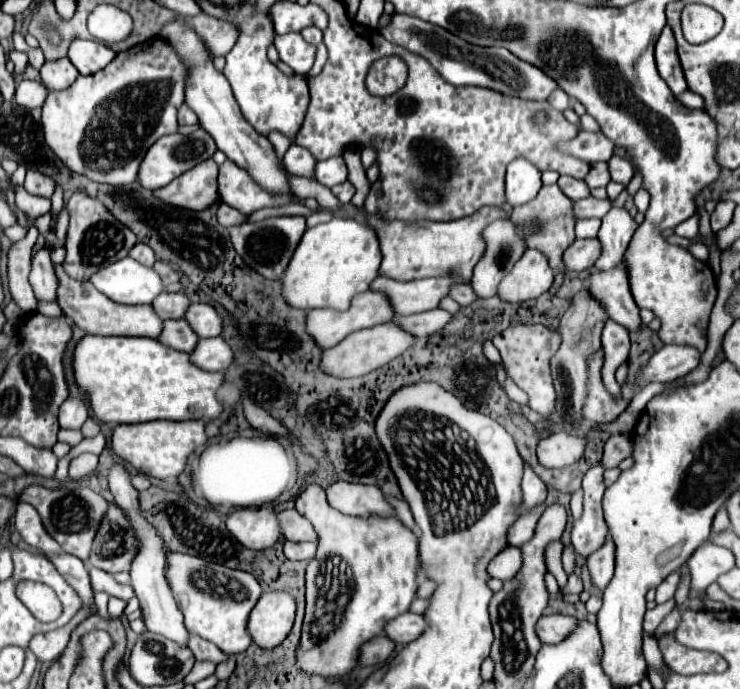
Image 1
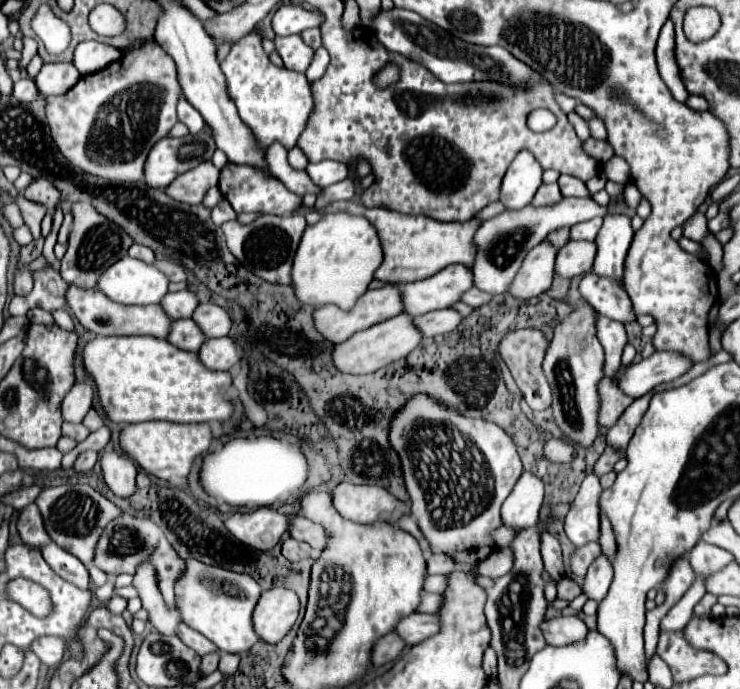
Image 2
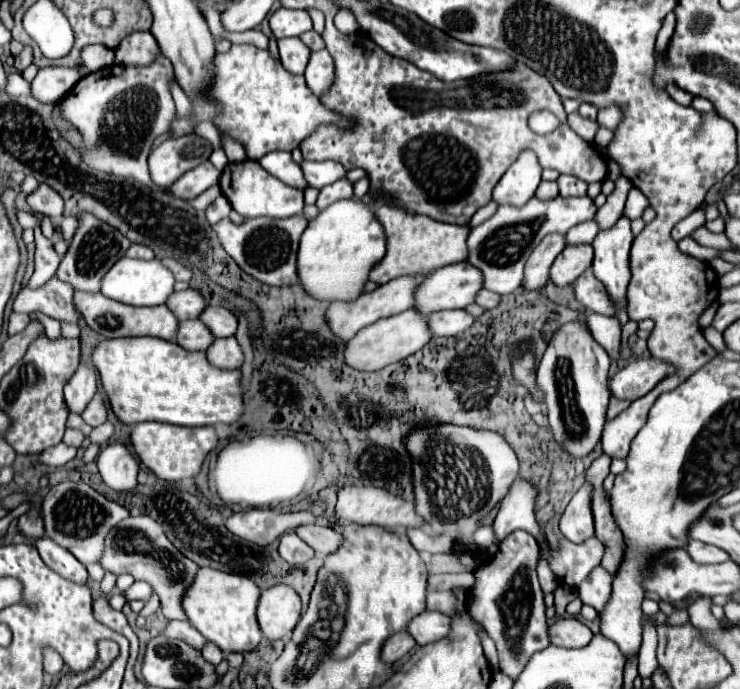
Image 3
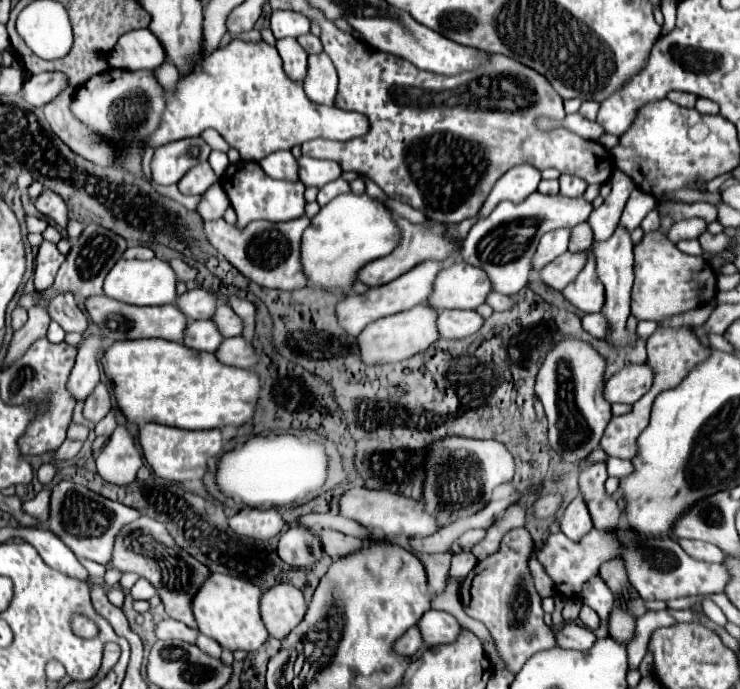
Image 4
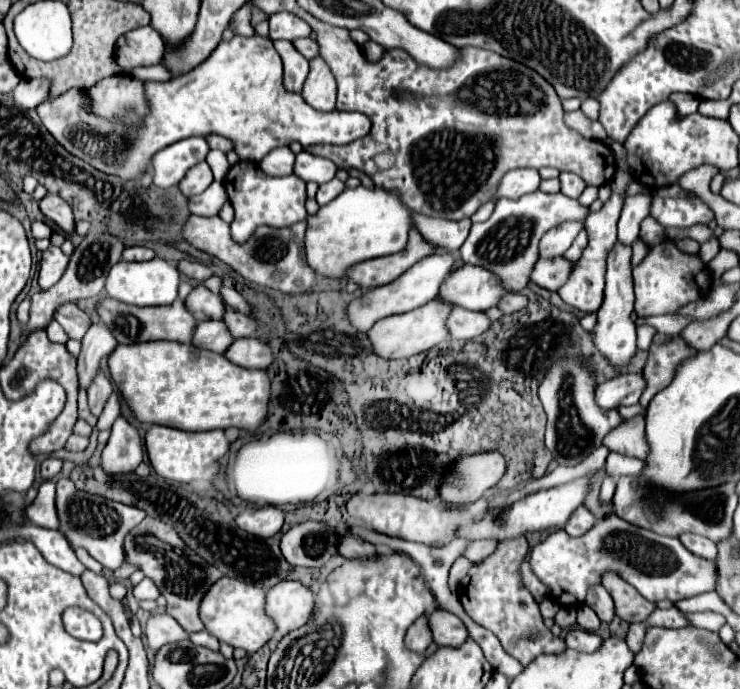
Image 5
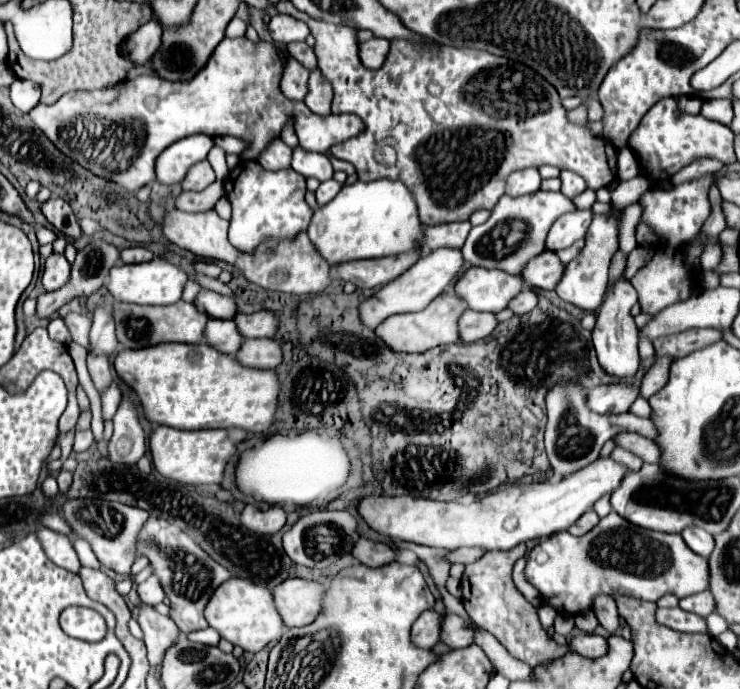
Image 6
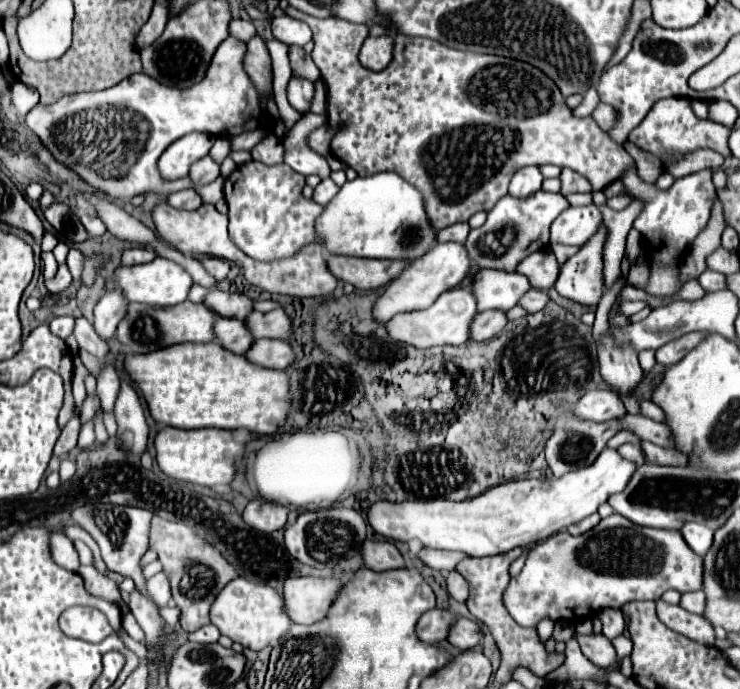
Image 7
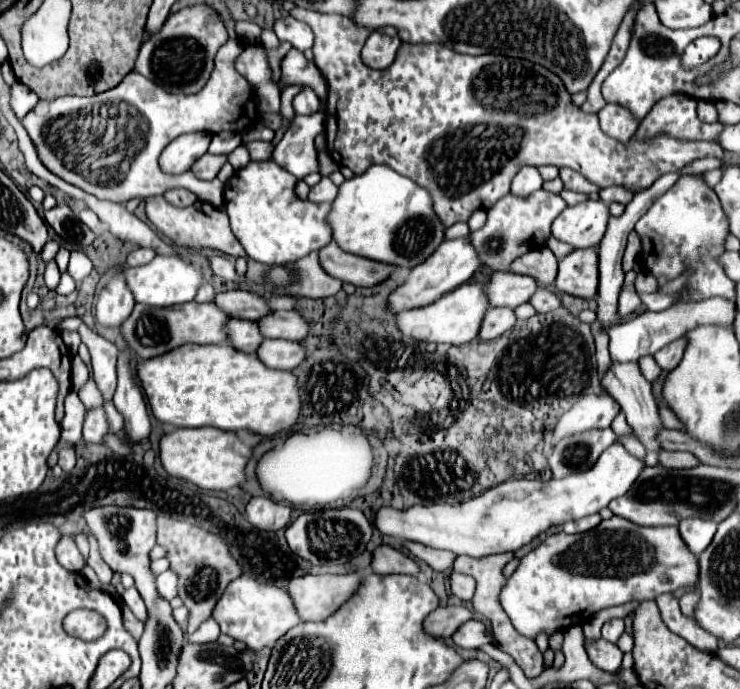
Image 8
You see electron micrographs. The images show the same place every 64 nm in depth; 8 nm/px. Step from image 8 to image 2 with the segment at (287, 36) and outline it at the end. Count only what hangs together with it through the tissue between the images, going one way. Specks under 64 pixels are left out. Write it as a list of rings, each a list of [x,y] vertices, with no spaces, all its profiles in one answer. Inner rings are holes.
[[[282,4],[272,18],[272,26],[278,36],[300,34],[306,28],[314,28],[322,24],[324,24],[324,16],[320,12],[310,12],[296,4]]]

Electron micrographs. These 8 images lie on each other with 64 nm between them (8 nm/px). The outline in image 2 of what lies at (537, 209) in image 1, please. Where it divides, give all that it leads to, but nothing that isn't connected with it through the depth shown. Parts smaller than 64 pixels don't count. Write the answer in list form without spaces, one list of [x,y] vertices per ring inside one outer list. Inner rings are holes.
[[[542,184],[532,200],[532,206],[554,206],[554,202],[560,202],[562,194],[558,184]],[[570,228],[566,230],[554,230],[554,234],[550,234],[550,238],[546,238],[544,242],[550,242],[552,246],[558,246],[558,250],[562,246],[566,246],[566,242],[570,240]]]

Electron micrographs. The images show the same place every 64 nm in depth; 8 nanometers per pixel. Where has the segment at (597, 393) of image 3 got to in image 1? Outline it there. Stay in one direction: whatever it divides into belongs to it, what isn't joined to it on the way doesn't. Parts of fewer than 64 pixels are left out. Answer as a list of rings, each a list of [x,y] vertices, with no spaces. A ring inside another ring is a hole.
[[[582,288],[580,292],[574,294],[572,306],[566,310],[566,314],[560,320],[560,330],[562,330],[562,346],[554,354],[550,362],[552,378],[554,378],[554,388],[556,388],[556,412],[560,414],[562,422],[580,422],[582,420],[582,404],[586,398],[586,358],[600,348],[600,336],[602,328],[608,320],[606,310],[602,310],[600,302],[594,302],[590,298],[590,292]]]

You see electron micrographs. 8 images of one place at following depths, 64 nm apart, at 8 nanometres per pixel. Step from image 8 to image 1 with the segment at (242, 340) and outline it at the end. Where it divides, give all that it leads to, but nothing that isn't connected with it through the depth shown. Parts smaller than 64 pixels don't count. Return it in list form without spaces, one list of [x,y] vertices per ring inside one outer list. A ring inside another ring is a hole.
[[[166,320],[162,326],[162,338],[158,342],[168,348],[190,354],[190,350],[194,350],[198,344],[198,336],[186,320]]]

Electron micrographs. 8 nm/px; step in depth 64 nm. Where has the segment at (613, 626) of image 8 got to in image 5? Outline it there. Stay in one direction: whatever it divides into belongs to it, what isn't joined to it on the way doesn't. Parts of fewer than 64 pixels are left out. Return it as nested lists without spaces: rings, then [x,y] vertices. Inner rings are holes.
[[[602,584],[590,586],[590,594],[586,594],[586,604],[598,614],[598,618],[602,622],[612,622],[612,618],[614,618],[614,600],[610,598],[608,590]]]

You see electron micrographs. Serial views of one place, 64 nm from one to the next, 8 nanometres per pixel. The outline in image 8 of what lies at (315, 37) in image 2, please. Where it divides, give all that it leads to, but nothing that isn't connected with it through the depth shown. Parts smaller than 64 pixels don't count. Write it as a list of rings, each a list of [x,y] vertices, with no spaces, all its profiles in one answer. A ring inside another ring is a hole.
[[[292,48],[282,60],[282,82],[286,86],[288,84],[308,84],[310,88],[314,88],[320,100],[326,100],[326,94],[328,94],[326,80],[322,78],[320,70],[310,60],[304,58],[300,50]]]

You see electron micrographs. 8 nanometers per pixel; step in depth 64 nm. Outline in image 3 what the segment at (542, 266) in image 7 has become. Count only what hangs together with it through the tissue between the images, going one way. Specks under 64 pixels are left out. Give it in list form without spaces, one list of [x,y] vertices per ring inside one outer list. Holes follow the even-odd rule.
[[[568,244],[554,260],[550,268],[550,280],[556,286],[572,284],[584,270],[590,268],[592,262],[592,244]]]

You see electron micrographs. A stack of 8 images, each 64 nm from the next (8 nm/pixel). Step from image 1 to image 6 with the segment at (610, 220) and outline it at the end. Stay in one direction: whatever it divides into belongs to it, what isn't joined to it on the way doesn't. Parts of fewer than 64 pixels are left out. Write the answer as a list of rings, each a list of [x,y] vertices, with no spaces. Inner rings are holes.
[[[616,250],[616,254],[612,256],[610,262],[610,290],[606,292],[606,300],[600,306],[600,310],[596,312],[596,326],[592,330],[592,342],[600,360],[600,366],[620,378],[620,380],[628,380],[634,376],[634,372],[638,370],[638,328],[634,324],[634,318],[630,314],[632,306],[638,302],[638,294],[634,290],[634,286],[624,278],[624,268],[626,268],[626,254],[622,250]]]

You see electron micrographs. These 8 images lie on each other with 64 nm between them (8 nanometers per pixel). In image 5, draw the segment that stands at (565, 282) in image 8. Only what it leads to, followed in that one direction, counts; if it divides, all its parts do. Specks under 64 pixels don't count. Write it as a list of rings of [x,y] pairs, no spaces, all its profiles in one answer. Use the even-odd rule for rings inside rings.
[[[616,170],[610,186],[612,186],[612,196],[608,198],[608,202],[604,202],[602,210],[598,212],[590,212],[588,218],[584,220],[586,222],[586,232],[588,232],[588,246],[586,250],[582,252],[580,260],[574,264],[574,270],[568,278],[568,282],[558,290],[560,298],[564,302],[568,302],[570,306],[582,310],[582,312],[596,312],[600,306],[602,306],[602,296],[604,296],[604,272],[606,272],[606,254],[608,250],[614,246],[616,242],[616,224],[618,224],[618,218],[620,218],[620,210],[622,210],[622,204],[624,204],[624,196],[626,196],[626,188],[628,184],[632,182],[632,176],[624,170]]]

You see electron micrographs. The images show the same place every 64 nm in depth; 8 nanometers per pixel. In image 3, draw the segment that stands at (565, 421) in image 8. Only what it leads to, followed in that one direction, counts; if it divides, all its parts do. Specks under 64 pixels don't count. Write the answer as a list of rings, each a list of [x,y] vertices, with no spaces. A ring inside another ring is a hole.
[[[654,356],[632,360],[610,380],[610,390],[616,398],[634,402],[648,394],[662,378],[666,378],[666,374],[674,374],[674,366],[670,366],[670,362],[662,362]]]

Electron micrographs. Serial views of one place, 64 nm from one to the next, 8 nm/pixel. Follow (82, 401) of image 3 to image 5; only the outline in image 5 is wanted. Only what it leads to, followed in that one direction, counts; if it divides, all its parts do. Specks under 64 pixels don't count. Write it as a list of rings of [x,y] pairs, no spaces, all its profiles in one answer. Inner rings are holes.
[[[92,324],[86,336],[82,338],[82,350],[78,356],[78,388],[88,390],[94,382],[100,362],[110,356],[110,352],[116,348],[118,342],[114,342],[114,336],[104,324]]]

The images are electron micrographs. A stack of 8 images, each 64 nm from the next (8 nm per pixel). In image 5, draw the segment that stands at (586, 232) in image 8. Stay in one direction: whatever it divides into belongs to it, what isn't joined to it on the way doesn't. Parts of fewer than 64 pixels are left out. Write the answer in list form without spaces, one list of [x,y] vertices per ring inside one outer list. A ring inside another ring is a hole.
[[[564,222],[562,226],[556,226],[554,230],[550,230],[540,242],[540,258],[562,256],[582,228],[584,228],[584,222]]]

